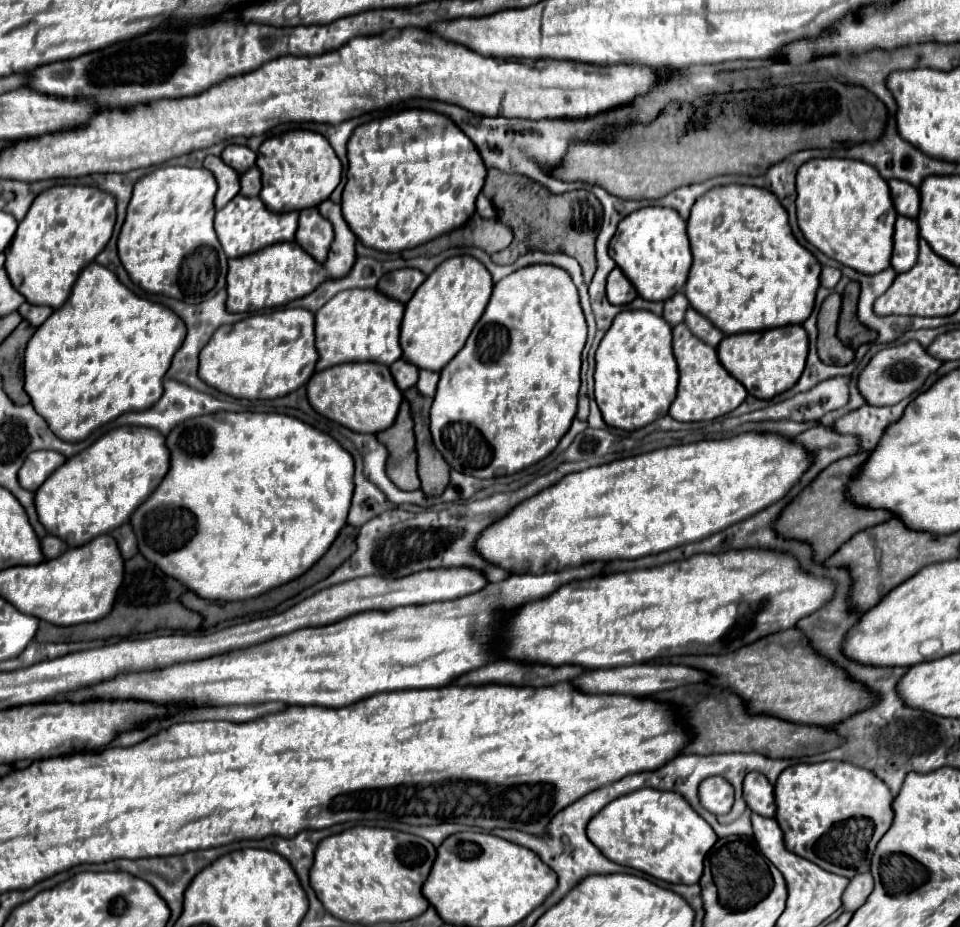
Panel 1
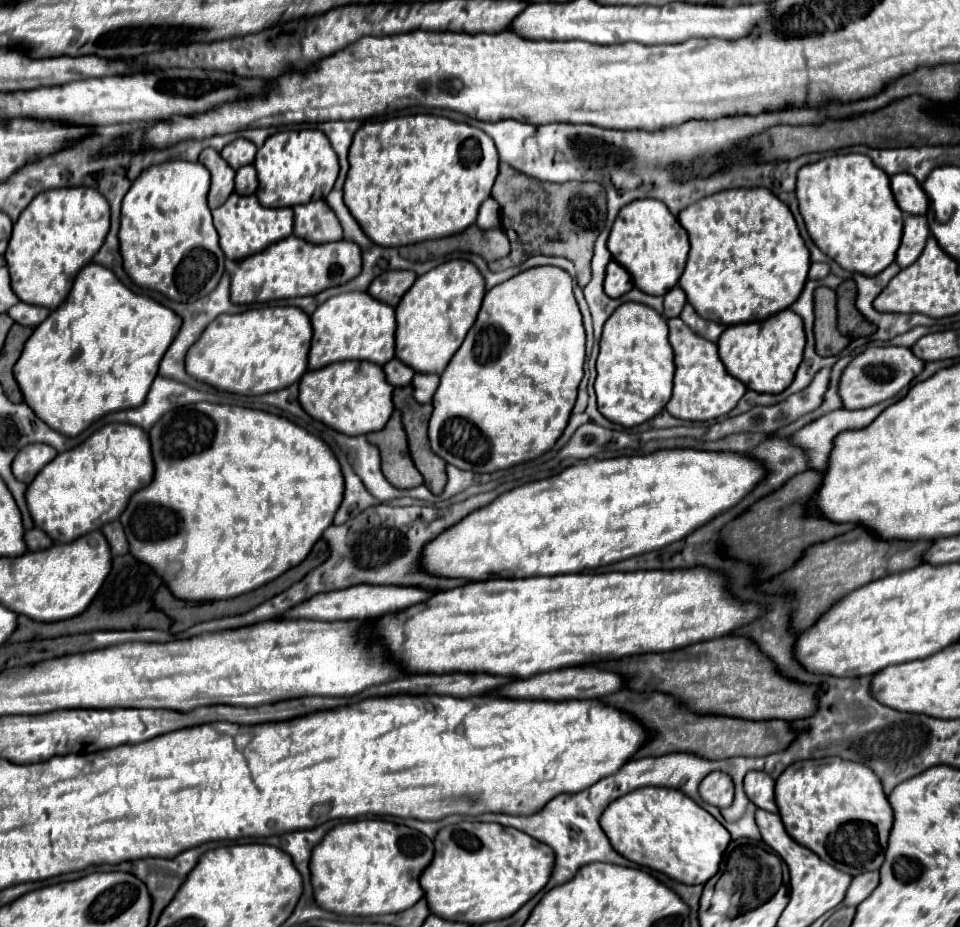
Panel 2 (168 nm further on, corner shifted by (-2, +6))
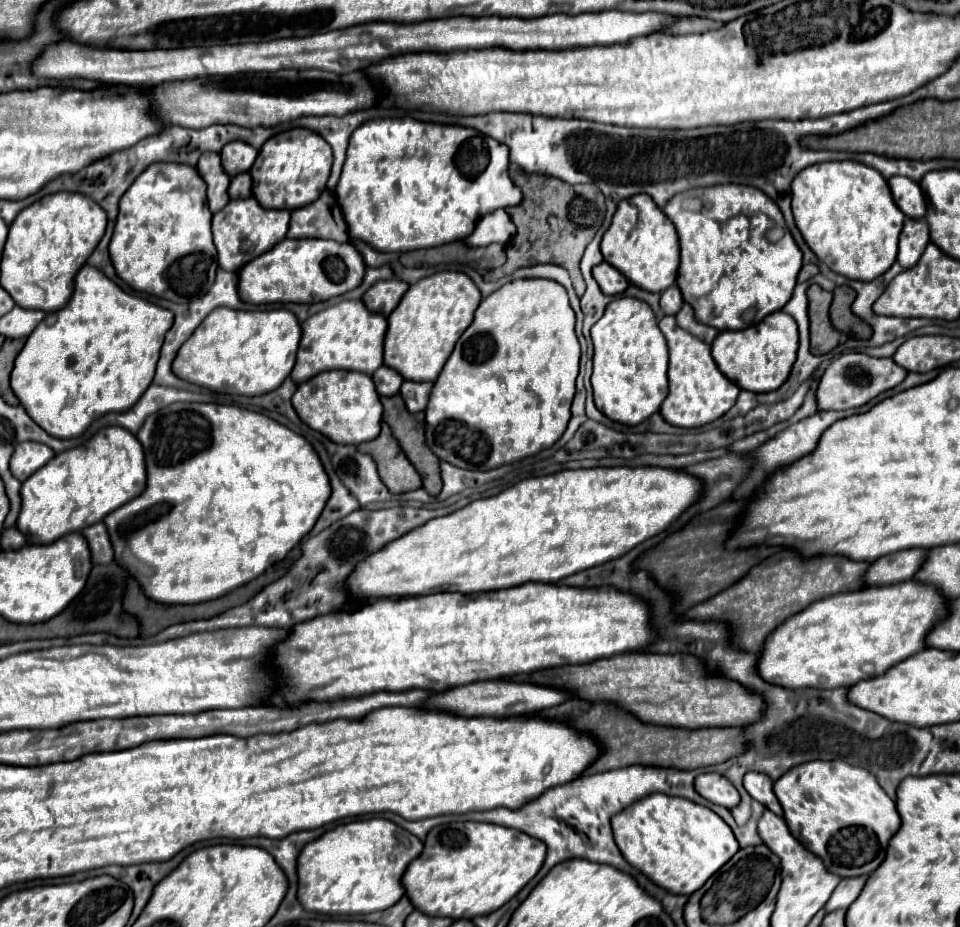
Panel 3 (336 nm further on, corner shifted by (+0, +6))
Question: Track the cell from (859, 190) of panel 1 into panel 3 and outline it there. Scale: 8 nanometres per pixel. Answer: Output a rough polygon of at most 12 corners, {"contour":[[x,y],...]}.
{"contour":[[857,161],[791,183],[805,243],[831,271],[873,281],[897,259],[903,211]]}

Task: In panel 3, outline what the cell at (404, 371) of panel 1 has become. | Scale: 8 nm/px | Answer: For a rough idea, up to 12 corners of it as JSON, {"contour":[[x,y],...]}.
{"contour":[[379,367],[371,379],[379,395],[399,393],[403,377],[391,367]]}

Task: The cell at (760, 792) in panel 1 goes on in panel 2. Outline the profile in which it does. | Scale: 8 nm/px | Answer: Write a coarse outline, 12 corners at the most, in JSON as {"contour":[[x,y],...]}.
{"contour":[[763,771],[745,775],[745,793],[759,809],[777,813],[775,781]]}

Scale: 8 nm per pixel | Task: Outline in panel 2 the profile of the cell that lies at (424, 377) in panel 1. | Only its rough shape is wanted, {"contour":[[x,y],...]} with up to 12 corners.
{"contour":[[415,373],[413,395],[429,403],[439,385],[439,375]]}

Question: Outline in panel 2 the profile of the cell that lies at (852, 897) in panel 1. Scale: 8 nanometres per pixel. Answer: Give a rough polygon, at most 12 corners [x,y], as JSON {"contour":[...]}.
{"contour":[[879,871],[853,877],[843,903],[859,905],[879,883]]}

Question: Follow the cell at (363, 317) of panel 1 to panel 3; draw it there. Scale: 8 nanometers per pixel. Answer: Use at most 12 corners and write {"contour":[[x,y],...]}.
{"contour":[[343,301],[303,321],[297,385],[331,369],[373,375],[387,319]]}

